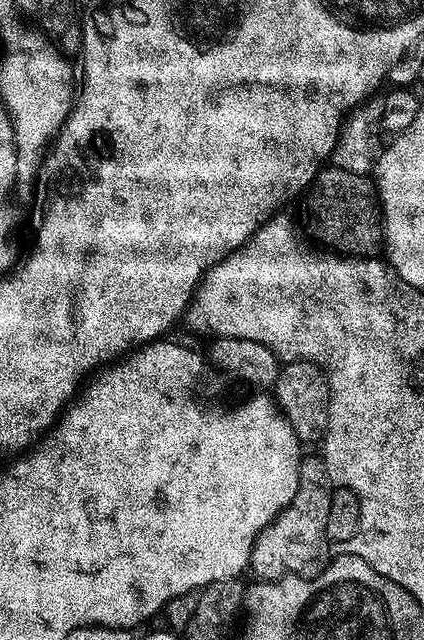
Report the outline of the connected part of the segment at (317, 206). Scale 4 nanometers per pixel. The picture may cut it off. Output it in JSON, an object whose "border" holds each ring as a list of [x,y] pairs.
{"border":[[[330,164],[328,167],[322,168],[317,174],[317,178],[313,180],[312,185],[307,190],[307,198],[309,197],[309,221],[313,224],[313,233],[321,241],[326,241],[330,250],[336,251],[342,255],[350,257],[377,257],[382,252],[385,243],[385,222],[381,212],[381,199],[377,195],[376,184],[366,174],[356,173],[355,171],[343,171],[338,165]]]}

